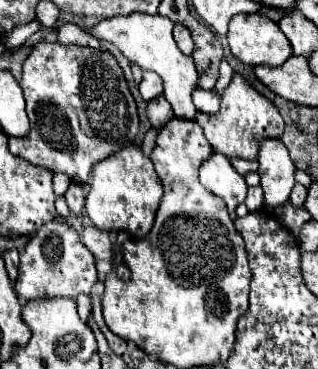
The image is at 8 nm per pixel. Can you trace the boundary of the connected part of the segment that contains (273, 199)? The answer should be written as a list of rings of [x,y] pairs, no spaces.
[[[265,139],[259,151],[259,175],[265,193],[263,207],[273,213],[277,207],[289,201],[295,185],[295,165],[289,157],[287,147],[279,139]]]

